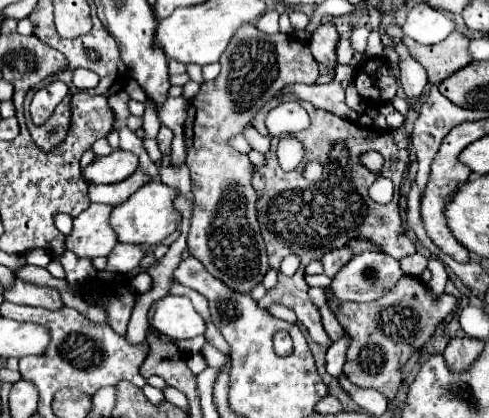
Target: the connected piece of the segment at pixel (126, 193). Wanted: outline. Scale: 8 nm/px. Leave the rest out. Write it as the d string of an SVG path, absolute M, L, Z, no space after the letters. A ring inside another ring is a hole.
M135 171L131 177L127 177L121 183L113 183L113 185L89 185L87 197L89 197L91 203L107 203L111 207L117 207L123 201L127 201L147 181L149 179L141 171Z

